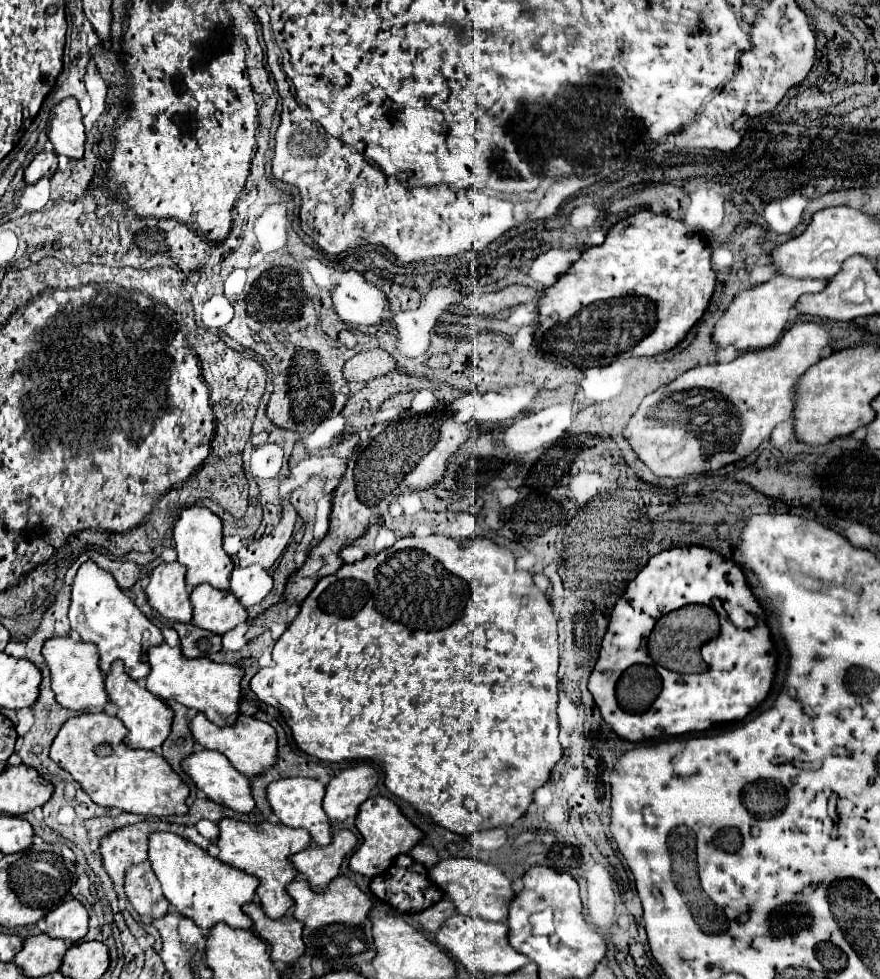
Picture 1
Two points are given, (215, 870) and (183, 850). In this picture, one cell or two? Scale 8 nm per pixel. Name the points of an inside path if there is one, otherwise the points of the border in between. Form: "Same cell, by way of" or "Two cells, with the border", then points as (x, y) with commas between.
Same cell, by way of (189, 850)

